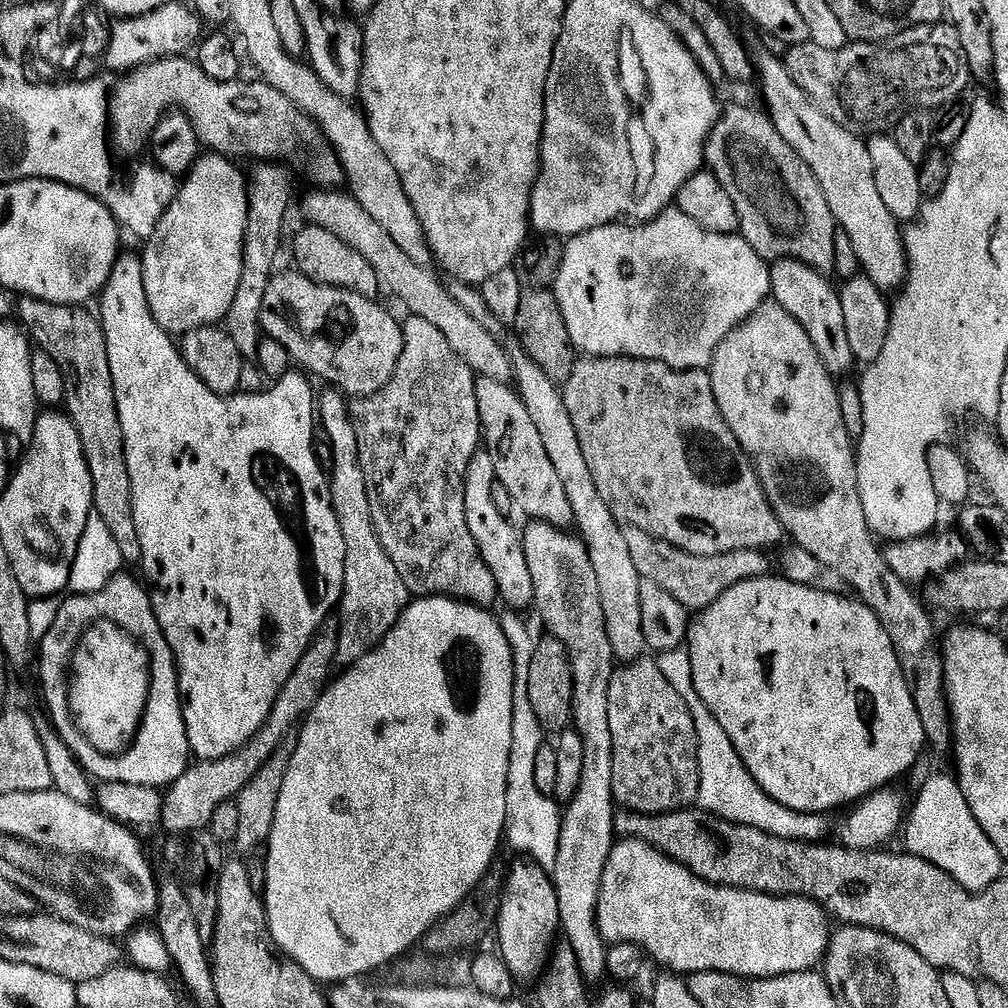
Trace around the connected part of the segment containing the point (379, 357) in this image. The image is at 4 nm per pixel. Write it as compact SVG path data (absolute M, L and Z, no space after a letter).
M295 270L282 274L280 272L273 276L266 298L263 299L260 331L267 339L282 342L282 346L286 346L293 361L301 369L307 370L313 377L321 376L322 379L329 380L332 383L329 385L335 386L345 397L373 396L394 378L404 349L401 321L396 321L382 305L376 303L380 302L362 294L354 294L345 288L319 284Z

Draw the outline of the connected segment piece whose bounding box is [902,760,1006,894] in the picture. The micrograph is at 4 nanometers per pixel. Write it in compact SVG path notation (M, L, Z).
M926 760L917 761L908 775L908 782L914 788L921 788L916 802L911 803L902 828L902 840L911 855L930 862L938 870L950 874L967 892L985 892L995 881L1001 879L1006 862L1000 851L986 838L982 826L974 818L970 806L960 789L955 775L930 777L930 766Z

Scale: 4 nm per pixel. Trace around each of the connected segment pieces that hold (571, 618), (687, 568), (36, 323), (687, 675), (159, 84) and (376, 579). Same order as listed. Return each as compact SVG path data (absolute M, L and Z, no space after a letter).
M532 522L523 529L526 562L530 562L530 576L534 578L535 611L540 611L547 631L555 640L562 642L564 652L572 667L574 698L572 699L572 724L582 738L582 747L586 750L586 759L582 766L582 786L578 794L563 809L562 830L558 842L558 862L550 870L552 885L558 894L558 914L560 932L566 939L567 947L574 950L578 970L584 983L595 986L600 979L605 979L608 971L609 945L602 938L596 921L598 894L606 870L606 862L612 853L612 845L617 837L616 817L618 805L614 798L614 746L610 738L610 682L614 671L614 657L610 650L610 638L606 638L606 618L602 618L602 597L598 594L598 574L590 562L588 547L579 535L571 531L555 528L552 524Z
M625 527L624 537L641 580L662 586L666 594L674 594L674 598L678 598L678 602L689 610L708 608L721 594L730 590L730 586L738 586L738 582L753 580L769 571L768 560L764 557L767 555L760 550L738 550L725 556L695 556L656 540L637 528Z
M31 298L21 299L18 304L19 323L23 331L30 337L31 343L38 346L39 351L50 354L50 358L58 362L64 375L66 415L74 422L78 438L82 438L86 466L90 466L90 482L94 482L92 507L95 515L110 526L110 532L118 542L118 550L122 550L125 565L136 566L142 558L142 542L138 542L138 530L134 526L130 470L126 466L114 378L110 374L104 328L99 319L93 313L91 316L88 310L84 306L51 304Z
M681 646L661 652L658 656L658 663L663 677L670 686L682 694L682 702L690 710L694 718L694 730L698 738L698 774L700 785L698 786L698 804L711 816L717 816L728 820L732 824L750 826L754 830L760 830L770 834L774 838L783 840L802 840L806 844L818 844L829 839L828 831L832 824L827 815L818 812L795 812L770 798L758 786L758 782L746 770L742 758L738 758L738 750L734 750L734 742L726 735L726 730L718 726L718 718L710 714L706 702L698 698L698 690L694 690L694 676L690 670L690 654L687 647Z
M187 55L171 56L169 60L154 60L151 64L142 64L139 68L129 71L123 77L124 85L120 93L111 97L108 106L110 121L110 140L115 151L124 156L136 156L144 147L153 143L156 127L164 121L164 117L173 110L183 112L185 118L194 126L201 145L209 153L231 158L233 161L254 160L253 162L282 162L288 160L297 151L310 146L307 155L312 159L312 185L316 190L336 190L345 183L344 167L340 155L334 146L324 137L323 130L315 124L286 94L278 94L274 86L257 82L257 84L244 84L243 79L230 82L214 82L203 72L199 63Z
M328 391L332 392L325 396L323 393L318 400L318 424L330 438L334 450L334 467L330 470L332 505L338 526L342 526L342 538L346 542L344 596L338 605L340 637L336 655L337 665L345 669L357 664L367 652L380 645L386 634L390 634L392 627L400 620L400 615L408 609L410 593L406 582L402 582L402 574L398 574L398 566L394 566L376 533L349 401L339 391Z

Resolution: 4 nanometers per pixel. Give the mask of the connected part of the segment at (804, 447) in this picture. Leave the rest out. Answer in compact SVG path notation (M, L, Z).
M765 302L749 320L739 324L725 338L722 346L718 346L710 375L718 410L756 467L766 498L790 540L792 536L791 543L814 554L814 558L830 566L830 570L842 574L860 603L874 610L890 636L898 666L902 668L902 678L906 680L906 686L910 686L910 698L914 698L918 718L922 718L927 747L940 756L947 752L949 755L954 748L952 711L948 708L948 691L944 688L944 657L938 647L938 636L936 640L936 628L928 617L929 609L916 601L912 593L915 591L903 584L885 563L884 552L876 545L877 537L866 522L866 510L862 510L858 490L854 438L846 430L846 422L842 422L840 388L832 373L826 370L822 358L818 358L810 334L806 334L806 330L802 330L799 322L786 314L782 306Z

